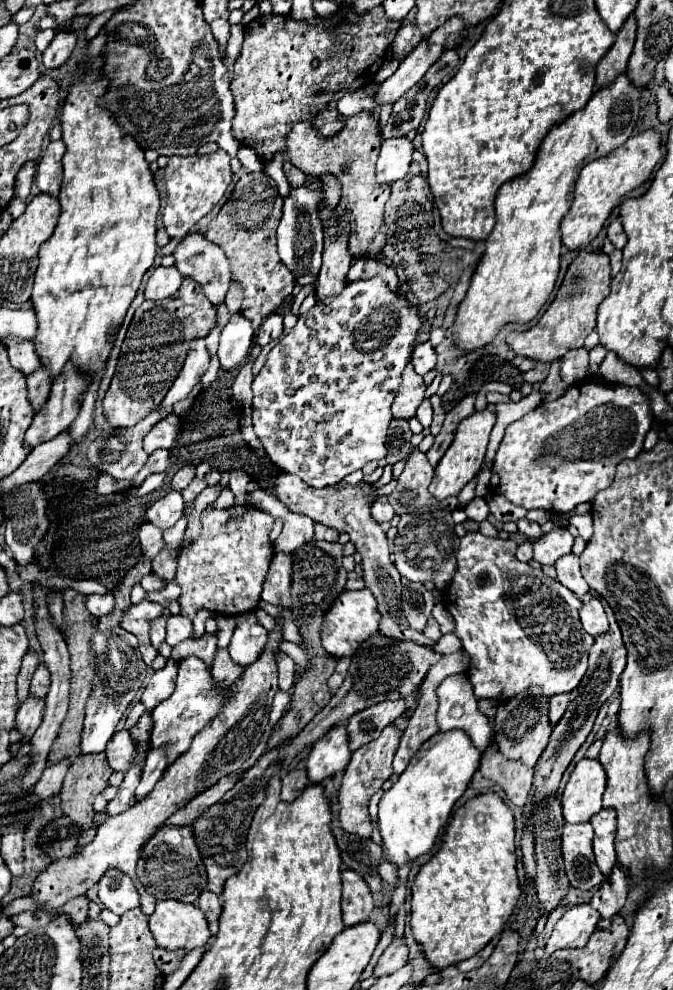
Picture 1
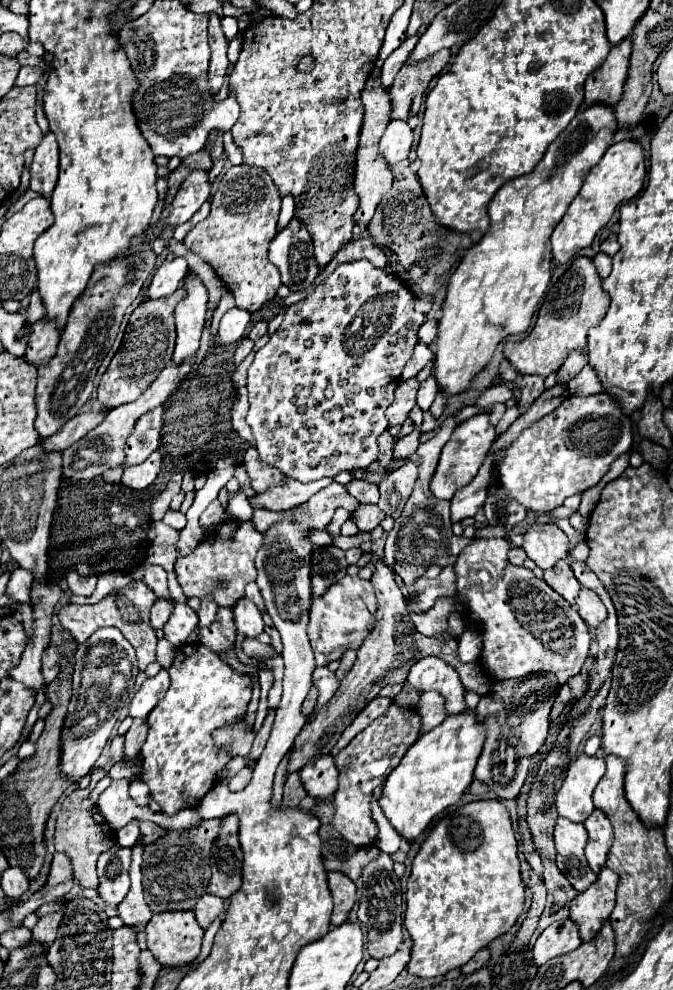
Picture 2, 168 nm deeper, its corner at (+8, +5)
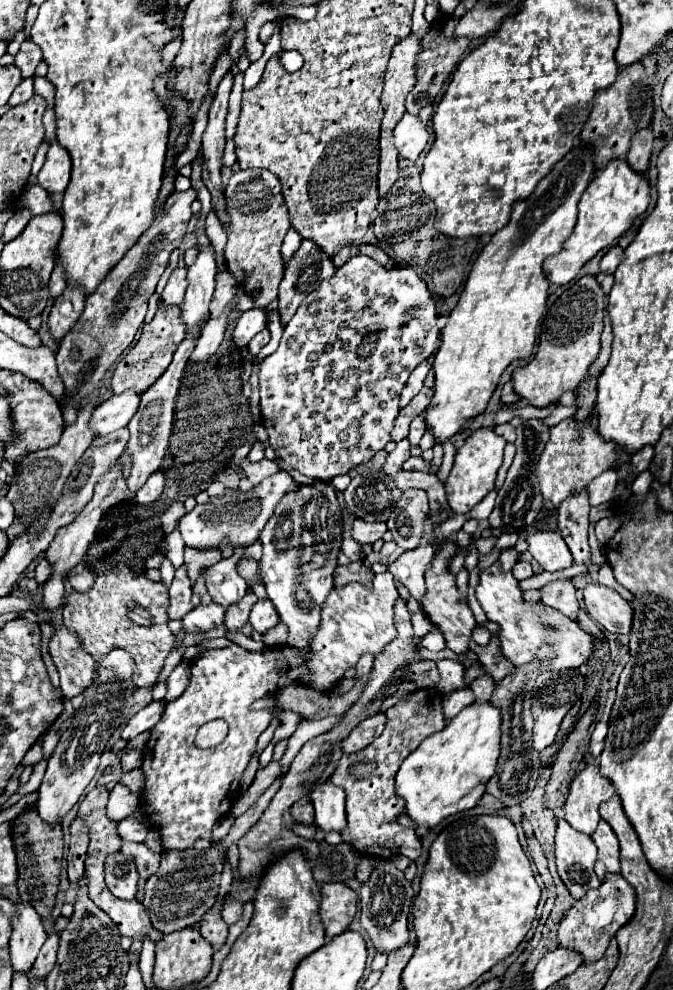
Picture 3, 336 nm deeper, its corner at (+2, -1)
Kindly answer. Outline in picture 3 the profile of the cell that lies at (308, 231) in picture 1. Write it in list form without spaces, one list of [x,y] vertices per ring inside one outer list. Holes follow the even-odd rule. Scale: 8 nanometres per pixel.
[[[303,239],[297,253],[285,265],[285,273],[279,285],[281,323],[287,325],[303,299],[333,273],[335,267],[331,263],[331,257],[325,255],[317,243],[311,243],[311,239]]]

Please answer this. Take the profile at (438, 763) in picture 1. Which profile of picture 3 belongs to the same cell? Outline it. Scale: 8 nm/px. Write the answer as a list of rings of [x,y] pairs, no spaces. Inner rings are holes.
[[[491,703],[465,707],[445,729],[427,737],[401,765],[395,791],[405,801],[405,813],[417,827],[435,827],[449,815],[471,809],[485,793],[485,783],[495,773],[501,739],[501,713]]]

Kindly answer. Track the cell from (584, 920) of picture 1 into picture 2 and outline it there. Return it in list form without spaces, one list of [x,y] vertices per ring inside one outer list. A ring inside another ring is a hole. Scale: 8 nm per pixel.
[[[569,919],[553,923],[537,939],[533,947],[533,961],[537,967],[545,965],[549,959],[575,951],[579,945],[581,939],[577,933],[577,925],[573,925]]]

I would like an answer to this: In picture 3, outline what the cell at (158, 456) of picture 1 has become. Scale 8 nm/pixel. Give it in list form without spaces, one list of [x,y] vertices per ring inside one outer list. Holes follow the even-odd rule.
[[[155,471],[151,473],[151,477],[147,479],[147,483],[135,493],[135,501],[141,505],[149,505],[153,503],[161,493],[163,493],[163,483],[165,483],[165,475],[163,471]]]

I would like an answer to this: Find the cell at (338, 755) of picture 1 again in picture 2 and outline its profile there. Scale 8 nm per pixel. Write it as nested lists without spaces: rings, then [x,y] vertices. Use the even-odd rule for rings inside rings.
[[[319,757],[317,763],[311,761],[305,769],[301,769],[299,775],[309,797],[319,801],[333,799],[333,793],[337,791],[337,775],[339,775],[333,757]]]

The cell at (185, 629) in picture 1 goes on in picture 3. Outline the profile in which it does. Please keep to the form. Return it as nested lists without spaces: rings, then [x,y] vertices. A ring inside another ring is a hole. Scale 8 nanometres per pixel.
[[[211,603],[211,605],[199,605],[195,607],[193,611],[189,611],[181,623],[183,623],[183,631],[187,635],[201,635],[209,629],[215,629],[215,627],[221,627],[223,625],[223,615],[225,615],[225,609]]]

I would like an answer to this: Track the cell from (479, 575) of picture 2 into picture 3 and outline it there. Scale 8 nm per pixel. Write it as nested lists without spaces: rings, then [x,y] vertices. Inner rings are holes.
[[[505,549],[499,559],[479,575],[477,601],[483,607],[489,621],[495,621],[501,631],[501,651],[507,661],[515,667],[535,667],[535,669],[579,669],[589,661],[595,649],[593,637],[573,619],[567,619],[561,611],[553,607],[543,607],[543,603],[529,603],[523,599],[519,581],[513,577],[511,569],[517,563],[519,553],[515,549]],[[549,645],[553,651],[551,659],[539,659],[539,649]]]

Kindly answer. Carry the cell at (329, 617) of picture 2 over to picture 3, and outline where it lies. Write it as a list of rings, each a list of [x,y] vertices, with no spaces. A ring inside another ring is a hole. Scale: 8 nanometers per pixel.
[[[389,571],[375,575],[371,581],[371,587],[365,587],[361,583],[349,583],[341,589],[333,589],[323,603],[321,609],[321,623],[317,629],[317,635],[311,641],[311,655],[302,657],[298,650],[284,647],[271,649],[265,647],[259,653],[247,651],[239,645],[229,645],[225,649],[209,649],[201,657],[191,661],[191,677],[189,685],[183,691],[181,697],[175,701],[169,701],[165,707],[163,717],[159,723],[151,729],[151,737],[147,741],[147,747],[143,749],[143,773],[145,773],[145,797],[149,801],[151,811],[155,813],[155,819],[159,821],[159,835],[163,849],[187,849],[193,847],[193,841],[199,837],[209,839],[211,827],[217,819],[221,819],[239,797],[239,779],[245,771],[251,753],[255,751],[257,737],[267,729],[271,721],[269,711],[255,711],[251,709],[253,701],[279,691],[281,687],[289,683],[303,683],[317,691],[329,691],[337,681],[341,681],[345,669],[355,667],[359,657],[365,653],[379,653],[383,647],[395,639],[397,629],[393,625],[393,603],[399,597],[395,579]],[[211,719],[225,719],[229,725],[229,735],[223,743],[219,743],[213,749],[197,749],[195,747],[195,735],[199,727]]]

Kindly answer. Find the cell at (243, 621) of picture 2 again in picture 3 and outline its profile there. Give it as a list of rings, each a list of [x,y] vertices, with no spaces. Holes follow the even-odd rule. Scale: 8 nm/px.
[[[259,599],[251,609],[249,623],[251,623],[253,631],[257,631],[257,633],[267,633],[269,629],[273,629],[279,623],[279,615],[277,615],[273,603],[269,599]]]

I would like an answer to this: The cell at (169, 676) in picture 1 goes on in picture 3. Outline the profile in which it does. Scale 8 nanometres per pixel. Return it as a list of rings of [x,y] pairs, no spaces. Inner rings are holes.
[[[161,699],[161,701],[151,701],[147,707],[143,707],[143,709],[125,725],[121,737],[127,739],[127,741],[131,741],[131,739],[137,737],[139,733],[153,729],[155,723],[157,723],[157,721],[161,719],[161,715],[163,715],[163,707],[165,707],[165,699]]]

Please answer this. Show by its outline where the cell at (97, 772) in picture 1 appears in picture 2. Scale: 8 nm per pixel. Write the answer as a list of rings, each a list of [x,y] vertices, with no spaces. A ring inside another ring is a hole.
[[[97,769],[91,775],[91,785],[83,791],[75,791],[71,793],[65,801],[63,801],[63,811],[57,817],[57,831],[55,831],[55,849],[63,851],[71,857],[73,861],[73,871],[75,871],[75,879],[85,887],[85,889],[97,889],[99,887],[99,877],[95,871],[95,863],[97,857],[111,849],[115,845],[115,835],[113,829],[107,825],[107,821],[97,813],[95,803],[91,803],[89,793],[93,789],[93,785],[97,785],[97,781],[105,777],[103,769]]]

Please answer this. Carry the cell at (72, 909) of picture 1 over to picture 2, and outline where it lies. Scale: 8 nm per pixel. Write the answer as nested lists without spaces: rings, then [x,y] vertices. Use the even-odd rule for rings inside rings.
[[[51,913],[51,915],[45,915],[37,921],[37,925],[31,929],[33,933],[33,941],[41,943],[43,947],[51,947],[53,941],[55,941],[55,935],[57,935],[57,929],[61,925],[61,919],[63,919],[63,913]]]

